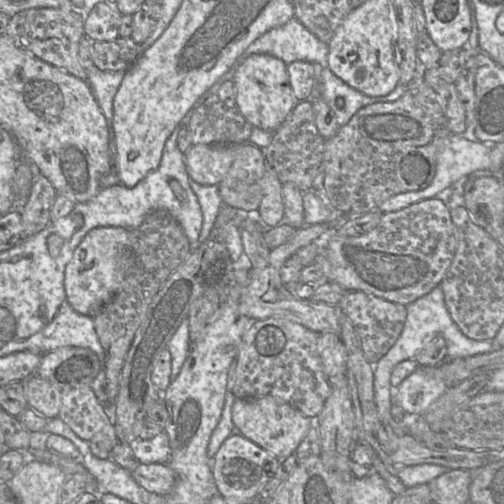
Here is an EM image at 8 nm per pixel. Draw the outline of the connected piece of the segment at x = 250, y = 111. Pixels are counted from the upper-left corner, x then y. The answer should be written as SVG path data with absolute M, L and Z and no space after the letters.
M252 54L241 57L232 79L235 84L236 107L253 126L274 132L298 103L290 86L287 64L269 54Z

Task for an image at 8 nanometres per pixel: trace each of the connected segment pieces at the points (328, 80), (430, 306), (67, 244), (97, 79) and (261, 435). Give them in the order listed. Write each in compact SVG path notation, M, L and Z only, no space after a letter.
M324 67L321 73L319 95L332 109L337 123L341 127L347 124L360 108L377 102L395 101L405 93L406 89L407 85L398 84L386 96L367 96L347 85L328 67Z
M436 286L428 294L408 304L406 308L407 318L401 335L388 353L374 364L374 397L380 419L387 422L399 436L409 433L409 424L418 416L407 414L402 422L396 422L391 415L390 377L397 364L409 359L415 359L418 353L436 337L442 337L445 340L447 360L450 361L491 353L499 349L492 340L473 340L461 332L447 310L441 286Z
M177 125L166 140L159 166L148 173L140 182L133 187L126 187L121 183L102 188L93 198L86 202L75 203L71 213L70 222L56 234L64 240L62 249L58 255L57 263L60 269L73 257L73 253L84 236L96 227L122 227L136 229L148 214L156 211L165 211L170 214L183 228L183 231L194 246L198 243L203 216L200 204L189 184L189 175L184 164L184 154L177 146L177 138L182 125Z
M95 65L86 70L86 81L91 88L96 102L106 118L108 128L110 130L110 141L112 135L112 120L113 120L113 100L115 94L123 80L126 71L102 71Z
M274 396L236 398L232 407L232 421L236 432L256 443L261 448L283 459L294 454L314 421L300 410Z

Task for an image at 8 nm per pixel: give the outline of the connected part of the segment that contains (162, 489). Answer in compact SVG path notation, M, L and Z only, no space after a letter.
M140 463L130 473L142 488L158 495L167 496L175 485L175 473L167 464Z

